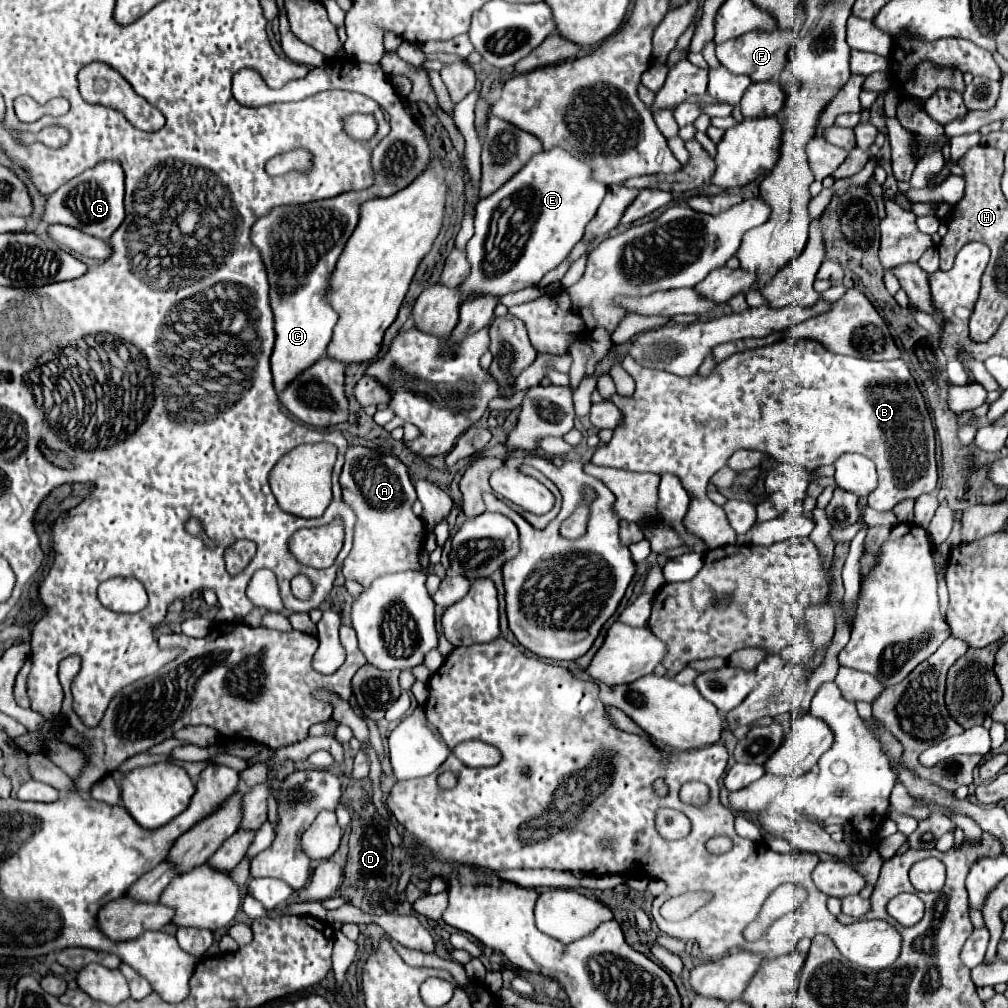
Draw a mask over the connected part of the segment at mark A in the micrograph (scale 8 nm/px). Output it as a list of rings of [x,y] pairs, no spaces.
[[[349,445],[345,467],[341,471],[341,487],[343,499],[349,501],[357,515],[353,549],[343,565],[345,579],[353,579],[363,587],[369,587],[377,577],[387,573],[409,569],[423,571],[417,555],[425,539],[425,525],[411,511],[417,495],[407,467],[393,455],[381,455],[367,447]]]

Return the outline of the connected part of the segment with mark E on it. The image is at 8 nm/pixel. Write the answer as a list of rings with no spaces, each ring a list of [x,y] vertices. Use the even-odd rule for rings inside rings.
[[[563,149],[541,151],[531,157],[531,161],[499,191],[477,203],[475,235],[467,243],[467,261],[471,265],[471,271],[459,283],[461,301],[479,295],[491,295],[501,299],[507,293],[539,285],[539,281],[551,269],[555,269],[571,253],[573,245],[583,237],[585,225],[595,217],[605,193],[607,187],[591,177],[589,167]]]

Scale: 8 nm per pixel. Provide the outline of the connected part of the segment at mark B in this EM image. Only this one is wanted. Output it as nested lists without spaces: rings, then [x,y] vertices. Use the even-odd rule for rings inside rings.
[[[785,339],[785,341],[779,341],[779,343],[773,343],[773,345],[767,345],[767,347],[759,347],[759,349],[751,349],[751,351],[743,351],[743,353],[735,353],[731,357],[727,357],[725,361],[717,363],[713,367],[713,371],[707,375],[707,377],[701,377],[699,373],[695,375],[689,375],[689,377],[679,377],[679,375],[671,375],[667,371],[657,371],[657,369],[647,369],[647,367],[641,367],[637,363],[637,389],[631,397],[621,397],[619,393],[615,393],[609,401],[613,401],[617,405],[619,411],[625,415],[623,417],[623,425],[619,429],[615,429],[613,433],[613,439],[607,443],[607,445],[599,445],[597,451],[593,453],[593,459],[591,463],[595,465],[603,465],[603,467],[615,467],[615,469],[627,469],[627,471],[651,471],[651,473],[671,473],[675,477],[679,477],[683,489],[691,495],[689,499],[689,509],[685,513],[685,527],[697,535],[699,539],[703,539],[707,543],[709,549],[717,549],[717,547],[723,547],[723,545],[731,545],[735,543],[735,531],[731,529],[727,517],[725,517],[725,511],[721,507],[717,507],[707,495],[705,495],[705,487],[709,483],[709,477],[713,473],[717,473],[721,467],[725,467],[727,459],[737,451],[737,449],[755,449],[755,451],[761,451],[769,457],[773,457],[775,461],[781,461],[781,463],[795,463],[799,467],[805,467],[805,469],[817,469],[821,465],[829,465],[833,461],[837,461],[837,457],[841,457],[843,453],[859,453],[859,455],[865,455],[869,459],[873,459],[875,467],[877,467],[877,473],[879,473],[879,487],[875,493],[871,493],[871,497],[867,499],[867,503],[875,509],[875,511],[893,511],[893,507],[897,503],[901,503],[903,499],[917,499],[919,495],[923,493],[929,493],[929,475],[935,477],[937,469],[935,469],[935,447],[927,447],[923,451],[923,429],[933,429],[931,425],[929,427],[923,427],[923,419],[931,419],[929,413],[927,413],[927,407],[925,407],[925,401],[923,401],[923,395],[915,383],[915,379],[911,377],[909,373],[909,367],[901,361],[901,359],[895,359],[895,361],[885,361],[885,363],[873,363],[873,361],[865,361],[865,359],[855,359],[855,357],[847,357],[847,355],[835,355],[835,353],[827,353],[827,349],[823,349],[823,345],[819,345],[817,341],[807,341],[807,339]]]

